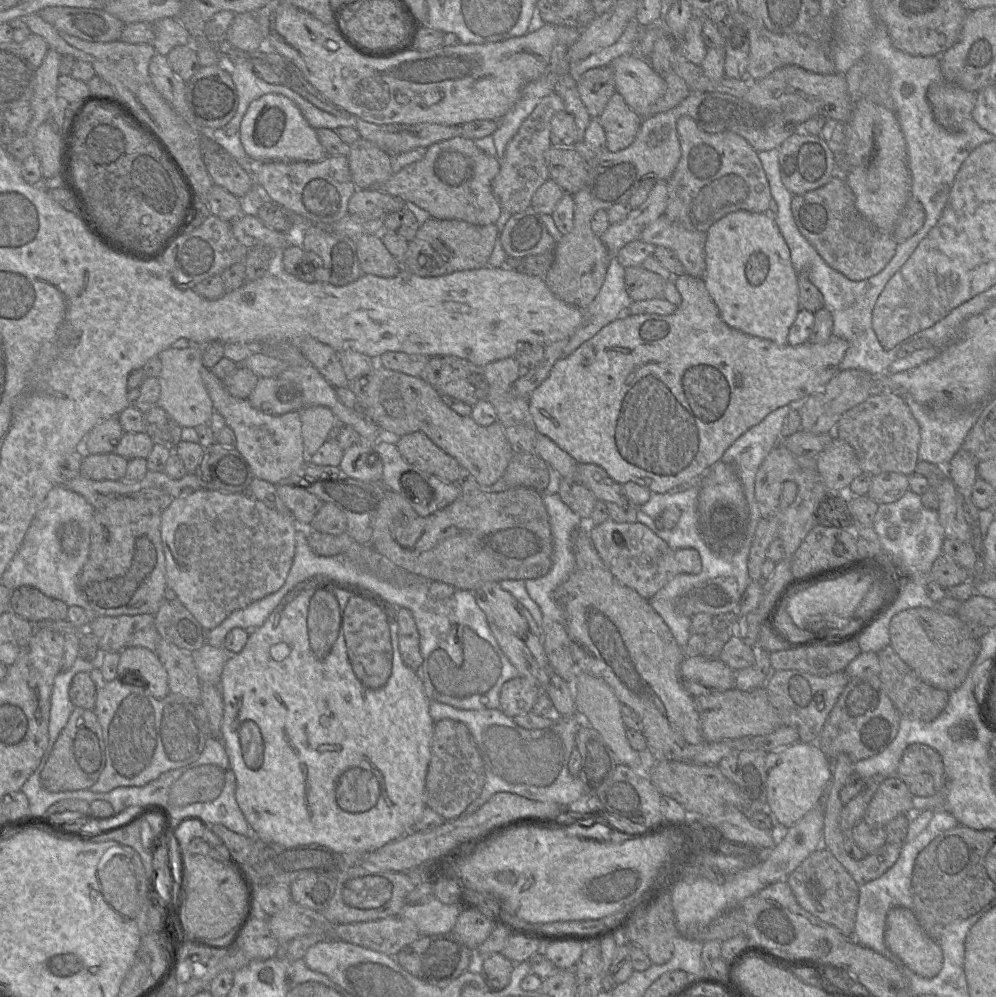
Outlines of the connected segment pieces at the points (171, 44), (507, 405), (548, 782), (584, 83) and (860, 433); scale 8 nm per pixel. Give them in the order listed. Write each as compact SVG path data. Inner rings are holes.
M162 18L153 23L153 27L155 37L152 42L152 46L156 53L166 56L176 46L191 46L191 36L177 18Z
M514 357L493 361L484 366L485 376L489 385L487 401L497 413L497 421L503 426L513 453L530 453L535 451L537 430L528 401L512 394L512 385L521 376L521 366Z
M430 701L429 714L434 724L442 719L452 719L466 725L482 759L485 783L480 795L464 810L464 814L479 808L499 792L561 806L576 805L583 801L582 783L579 777L571 775L568 769L569 759L575 748L576 734L581 725L581 718L577 714L558 717L551 727L539 730L528 730L518 726L500 709L463 710Z
M611 65L592 68L583 73L577 82L577 90L592 119L598 119L611 96L616 92Z
M872 393L865 401L843 413L833 433L853 448L863 473L875 476L897 472L910 476L915 472L919 461L920 427L902 393Z

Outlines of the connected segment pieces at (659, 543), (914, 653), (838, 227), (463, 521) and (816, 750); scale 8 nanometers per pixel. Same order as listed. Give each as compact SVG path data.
M608 517L601 524L591 526L589 535L602 561L615 578L646 600L652 598L677 574L697 574L701 571L701 559L696 550L673 549L639 522L617 523Z
M937 607L898 613L890 622L889 635L890 646L923 682L949 693L962 685L980 651L979 640L970 635L965 622Z
M835 175L820 188L793 195L791 211L800 233L826 264L852 281L877 274L895 254L898 242L892 235L877 230L860 214L854 194L844 177Z
M516 487L502 492L480 490L462 492L444 509L422 517L405 497L388 490L380 501L372 520L370 545L399 568L452 585L456 590L474 592L488 582L530 580L545 575L552 566L553 539L542 494L532 488Z
M796 742L765 757L767 810L781 830L793 826L818 806L822 789L832 778L832 761L816 743Z

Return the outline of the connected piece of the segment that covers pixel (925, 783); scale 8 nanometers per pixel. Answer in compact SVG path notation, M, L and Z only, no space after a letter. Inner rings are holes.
M914 743L906 747L895 775L908 787L913 797L929 797L943 790L945 772L941 756L928 745Z

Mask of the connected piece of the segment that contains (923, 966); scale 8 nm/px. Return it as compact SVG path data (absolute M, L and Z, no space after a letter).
M895 906L888 911L884 941L888 949L920 977L933 978L940 972L943 965L941 948L924 932L911 909Z

